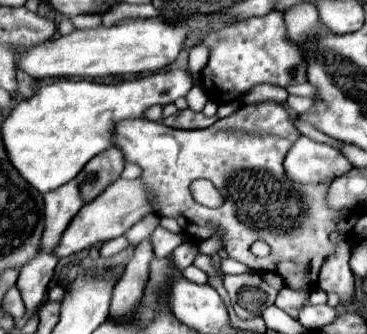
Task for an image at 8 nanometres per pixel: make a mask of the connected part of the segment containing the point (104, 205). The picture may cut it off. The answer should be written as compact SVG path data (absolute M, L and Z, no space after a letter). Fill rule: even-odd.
M120 178L114 184L110 184L110 188L106 188L96 200L84 204L78 210L78 214L72 218L72 222L64 230L64 236L60 238L60 244L52 250L52 254L62 258L62 256L76 254L76 252L80 252L84 248L90 248L96 242L108 242L112 238L118 238L132 224L142 220L150 210L152 210L152 204L148 200L144 184L140 180L122 180Z

